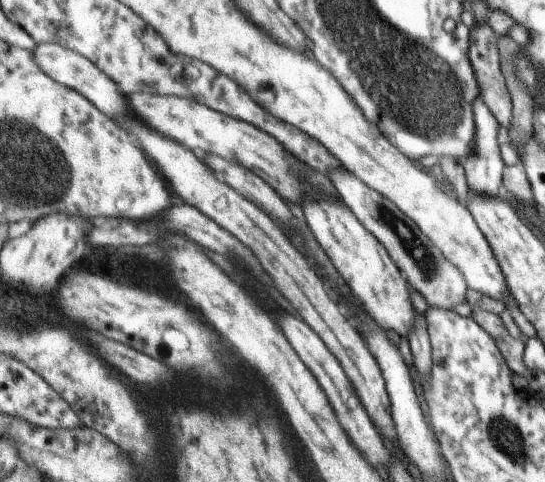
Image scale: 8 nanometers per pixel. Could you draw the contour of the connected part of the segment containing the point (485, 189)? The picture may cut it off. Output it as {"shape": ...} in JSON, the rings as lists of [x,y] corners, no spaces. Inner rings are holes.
{"shape":[[[482,95],[474,104],[475,116],[477,116],[477,149],[471,157],[464,163],[464,170],[469,180],[471,190],[476,194],[484,194],[485,197],[499,198],[501,189],[504,188],[504,176],[508,167],[503,161],[501,154],[501,143],[499,143],[499,127],[501,127],[498,117],[491,111],[490,105],[482,98]]]}

